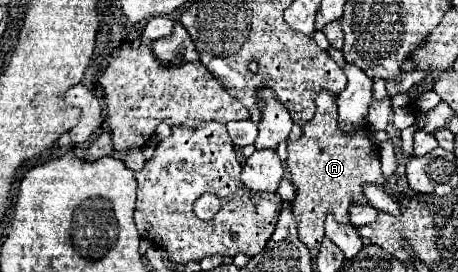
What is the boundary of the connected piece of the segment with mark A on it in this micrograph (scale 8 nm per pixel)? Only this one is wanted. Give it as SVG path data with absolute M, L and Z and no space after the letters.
M321 92L315 98L317 112L315 116L303 126L303 136L295 142L289 142L289 156L287 156L287 172L289 180L295 186L295 200L293 200L293 214L299 226L299 238L311 254L315 256L319 250L319 242L323 240L323 222L325 214L335 214L335 220L349 222L349 206L351 202L367 204L363 196L363 186L373 182L377 186L383 184L383 172L379 162L379 148L363 134L343 134L337 130L337 96L331 92Z

